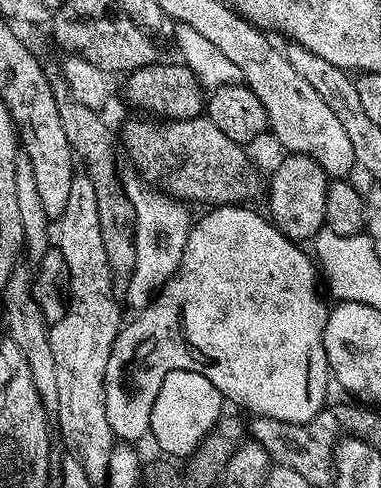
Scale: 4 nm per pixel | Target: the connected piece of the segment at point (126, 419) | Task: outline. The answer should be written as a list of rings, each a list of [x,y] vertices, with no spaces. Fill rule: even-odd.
[[[238,204],[236,206],[219,206],[210,209],[209,214],[205,214],[201,219],[194,221],[189,228],[189,235],[187,236],[187,244],[183,248],[183,256],[181,257],[181,263],[179,268],[175,271],[169,279],[165,281],[165,285],[153,295],[151,301],[145,305],[141,310],[136,311],[132,316],[133,322],[126,321],[122,325],[121,330],[117,333],[117,339],[115,344],[111,348],[111,356],[107,356],[107,372],[105,373],[105,407],[107,408],[107,424],[111,424],[111,432],[114,439],[120,440],[125,444],[137,444],[137,441],[141,438],[141,430],[143,434],[143,416],[148,415],[151,404],[155,404],[155,396],[159,392],[160,386],[163,385],[163,376],[167,376],[169,370],[194,370],[199,372],[203,376],[207,376],[207,380],[211,380],[211,384],[215,384],[215,388],[219,388],[222,399],[234,402],[237,406],[242,406],[245,410],[250,410],[248,413],[253,416],[267,416],[271,420],[287,420],[291,424],[303,424],[304,422],[310,422],[311,419],[316,416],[321,410],[326,409],[327,402],[325,402],[325,393],[329,390],[329,384],[331,386],[331,373],[329,369],[329,362],[327,352],[324,351],[324,326],[327,324],[329,310],[327,309],[327,303],[317,295],[317,278],[319,282],[319,270],[315,265],[314,259],[310,257],[308,253],[304,254],[302,247],[296,242],[292,242],[286,234],[284,234],[278,226],[273,225],[272,221],[264,213],[256,214],[253,210],[248,210],[250,207],[245,204]]]

